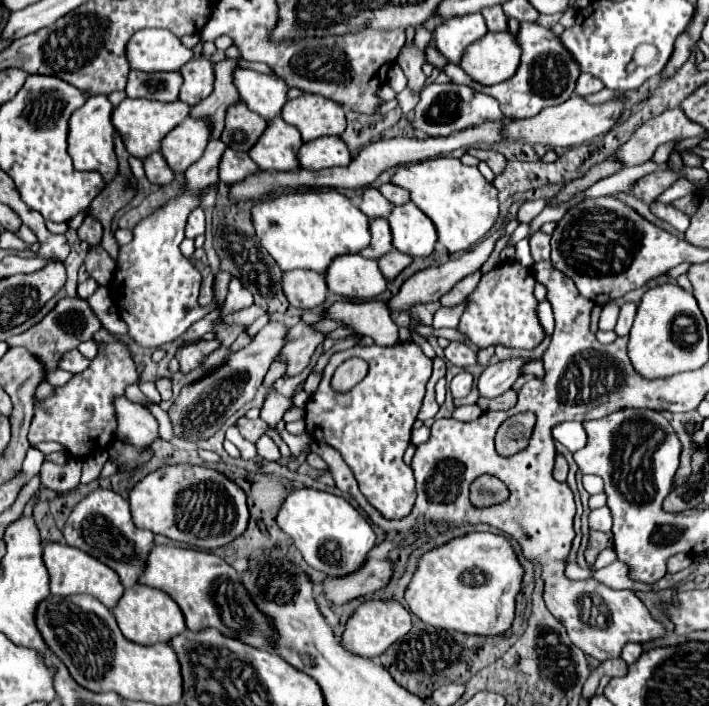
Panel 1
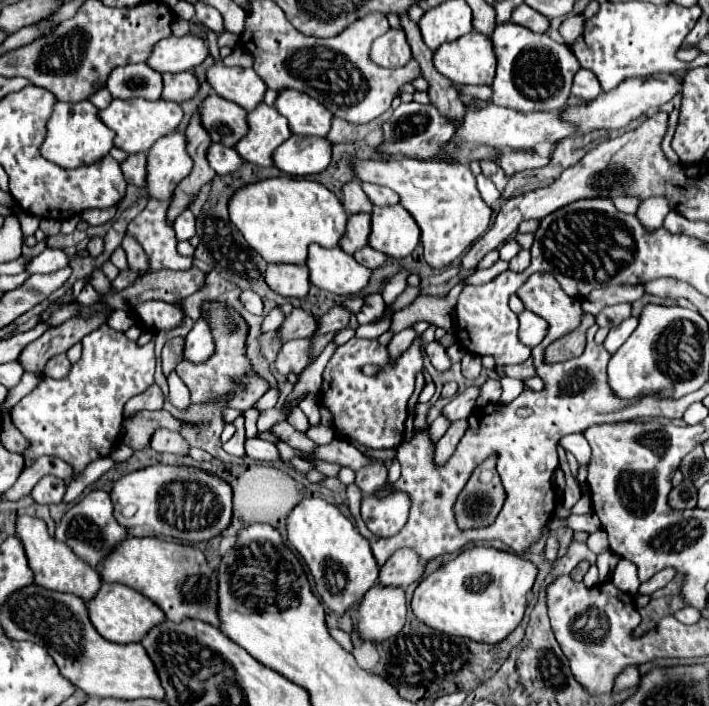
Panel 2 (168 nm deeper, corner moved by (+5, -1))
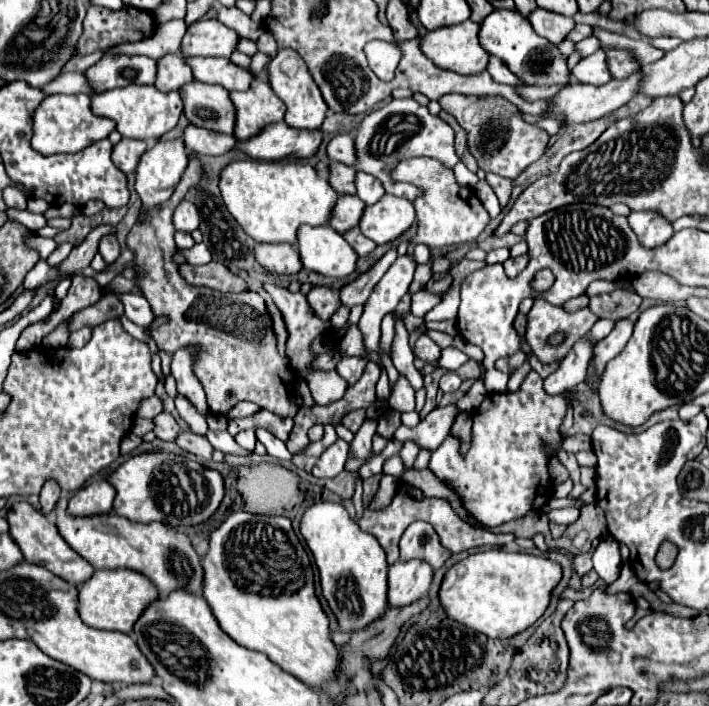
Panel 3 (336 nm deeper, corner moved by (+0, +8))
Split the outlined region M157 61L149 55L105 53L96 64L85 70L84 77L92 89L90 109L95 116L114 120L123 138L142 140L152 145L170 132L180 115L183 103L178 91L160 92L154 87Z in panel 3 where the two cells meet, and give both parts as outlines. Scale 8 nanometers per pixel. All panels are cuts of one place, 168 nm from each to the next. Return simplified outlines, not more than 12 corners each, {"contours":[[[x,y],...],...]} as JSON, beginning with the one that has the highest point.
{"contours":[[[105,53],[83,73],[93,94],[154,85],[149,55]],[[134,84],[91,95],[95,116],[152,145],[178,124],[178,91]]]}

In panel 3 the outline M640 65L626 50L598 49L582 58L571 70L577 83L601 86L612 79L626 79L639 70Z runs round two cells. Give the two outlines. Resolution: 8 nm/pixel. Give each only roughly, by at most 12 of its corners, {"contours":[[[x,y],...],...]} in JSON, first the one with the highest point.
{"contours":[[[598,49],[571,70],[577,83],[612,80],[607,54]],[[605,50],[613,79],[626,79],[640,65],[626,50]]]}

